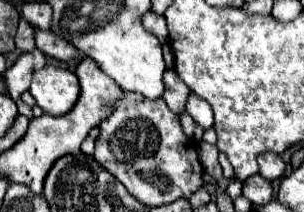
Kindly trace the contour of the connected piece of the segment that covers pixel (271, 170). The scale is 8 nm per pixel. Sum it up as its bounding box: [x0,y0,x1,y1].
[257,152,285,182]

